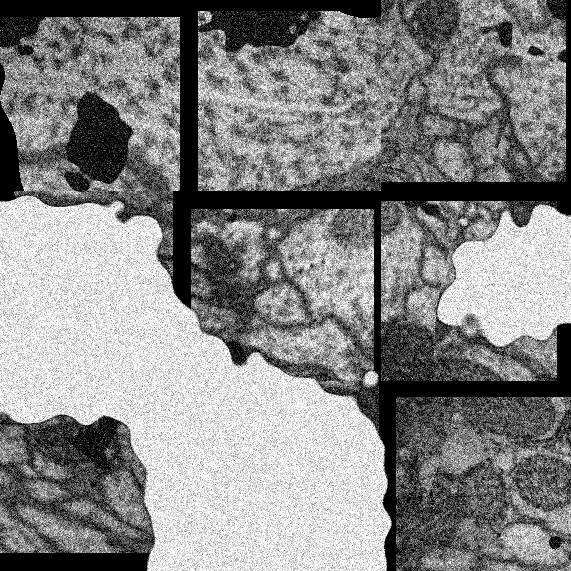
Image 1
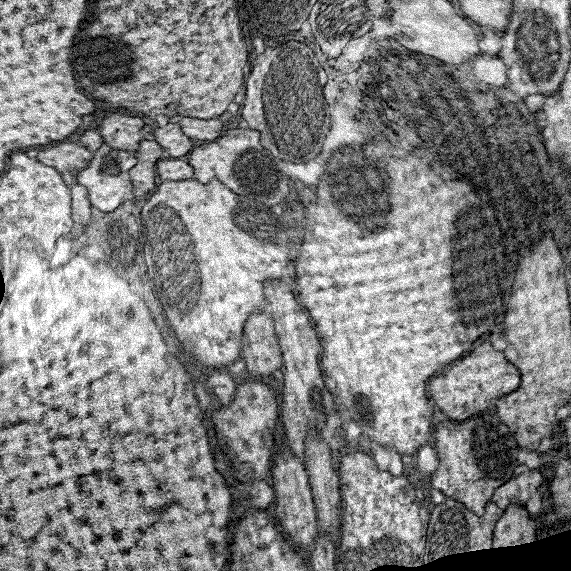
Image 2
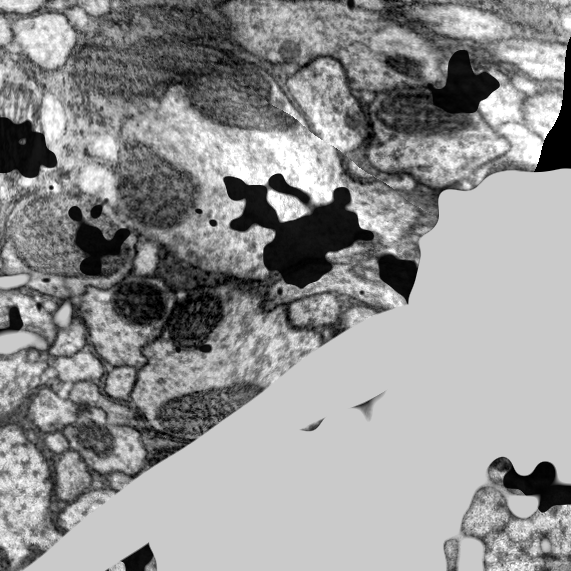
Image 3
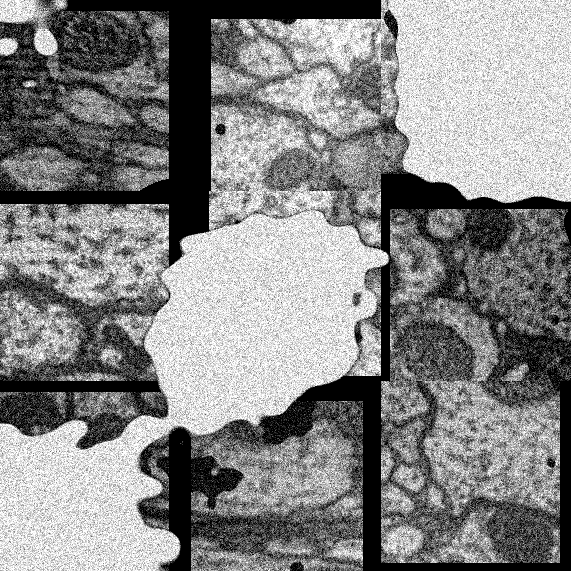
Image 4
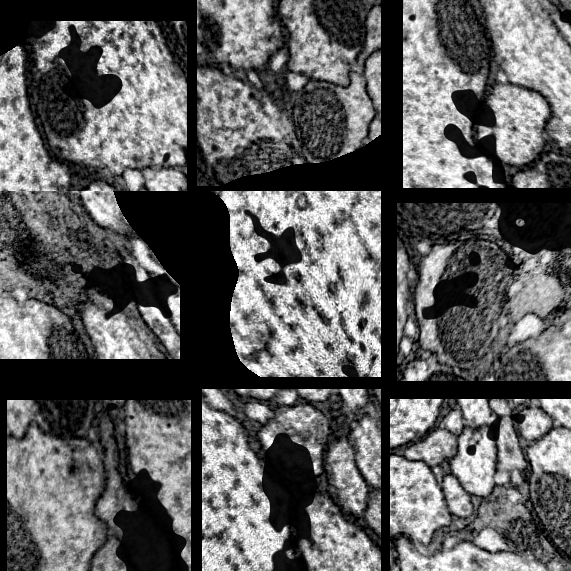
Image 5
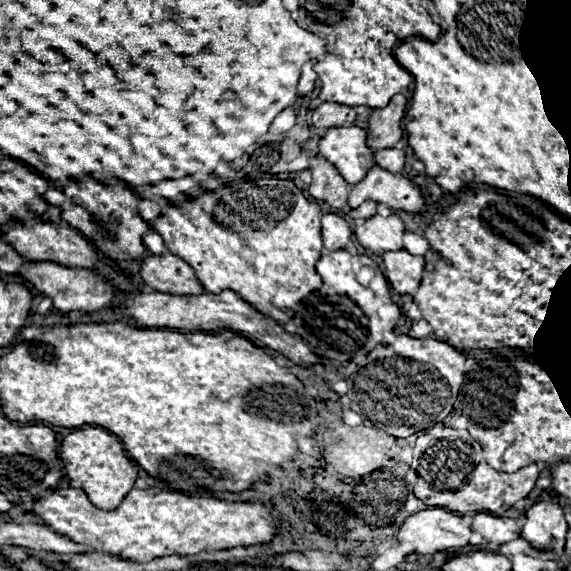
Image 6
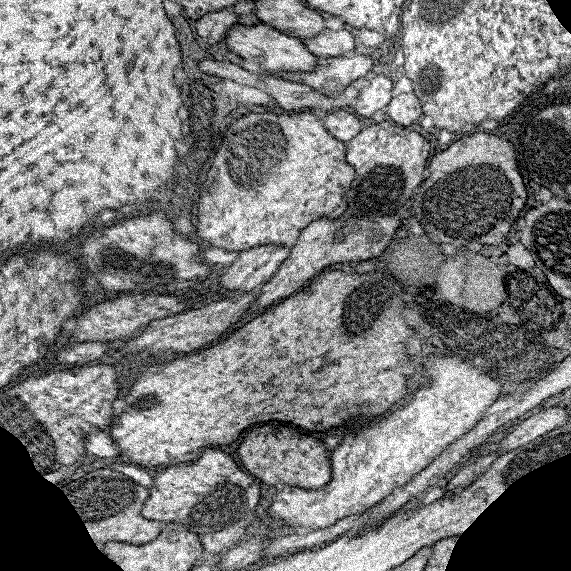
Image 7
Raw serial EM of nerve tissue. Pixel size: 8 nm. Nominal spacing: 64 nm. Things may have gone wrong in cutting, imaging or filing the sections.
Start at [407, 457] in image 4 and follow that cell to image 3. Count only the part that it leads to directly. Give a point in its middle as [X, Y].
[71, 477]

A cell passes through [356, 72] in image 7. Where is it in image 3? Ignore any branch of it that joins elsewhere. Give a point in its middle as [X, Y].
[49, 411]

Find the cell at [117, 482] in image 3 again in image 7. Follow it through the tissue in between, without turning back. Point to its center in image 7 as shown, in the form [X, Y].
[210, 28]

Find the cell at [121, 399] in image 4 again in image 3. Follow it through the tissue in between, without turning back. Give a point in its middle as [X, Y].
[320, 91]

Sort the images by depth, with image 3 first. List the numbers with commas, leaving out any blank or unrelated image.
3, 2, 5, 6, 1, 7, 4

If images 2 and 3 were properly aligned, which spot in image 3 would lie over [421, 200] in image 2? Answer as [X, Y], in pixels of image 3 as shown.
[182, 136]

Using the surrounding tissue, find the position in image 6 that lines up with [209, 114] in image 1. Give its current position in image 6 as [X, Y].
[79, 116]

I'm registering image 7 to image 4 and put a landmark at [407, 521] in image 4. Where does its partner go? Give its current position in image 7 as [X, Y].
[366, 77]

